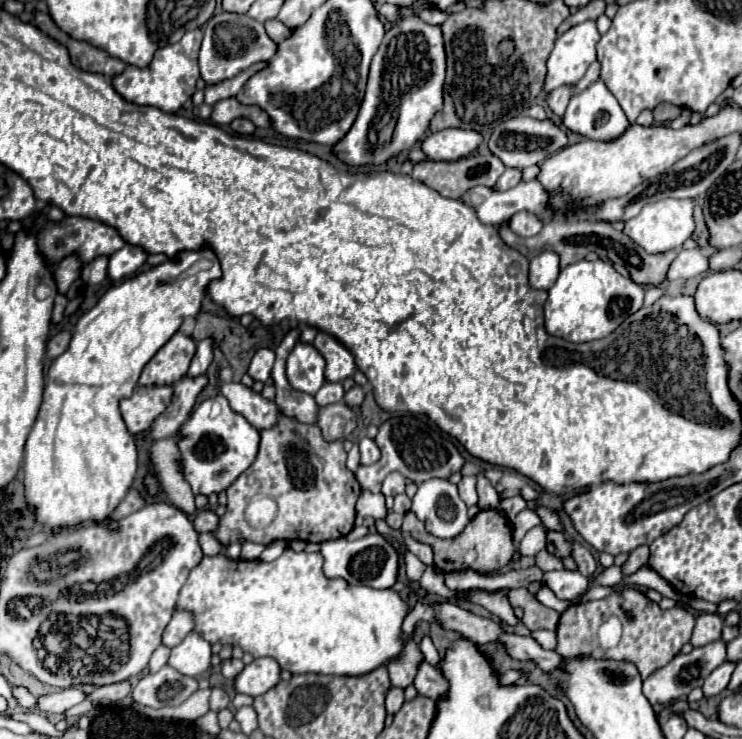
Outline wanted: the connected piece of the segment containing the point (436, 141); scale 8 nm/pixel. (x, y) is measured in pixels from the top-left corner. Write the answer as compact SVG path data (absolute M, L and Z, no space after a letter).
M444 129L430 133L422 141L422 153L430 161L456 161L470 155L482 141L480 133L464 129Z

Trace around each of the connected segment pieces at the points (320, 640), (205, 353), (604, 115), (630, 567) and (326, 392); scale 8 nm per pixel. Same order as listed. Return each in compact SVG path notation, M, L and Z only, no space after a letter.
M286 549L276 561L272 563L264 563L260 559L256 561L244 561L244 559L230 559L226 557L226 553L218 553L218 555L204 555L202 561L190 571L190 577L186 581L186 585L180 589L180 595L178 595L178 601L176 601L176 609L180 611L190 611L194 615L194 631L200 633L210 645L216 645L216 643L222 643L222 645L238 645L242 647L242 651L250 653L254 659L260 659L260 657L272 657L278 661L278 665L286 671L290 671L292 675L302 675L302 673L316 673L316 675L344 675L344 677L360 677L360 675L366 675L366 673L372 673L376 671L378 667L382 665L388 665L392 659L398 659L402 649L406 647L408 639L414 637L414 633L410 633L406 639L402 635L402 623L410 611L408 603L400 597L400 593L396 593L394 589L384 589L384 591L378 591L378 589L370 589L366 585L348 585L344 579L328 579L324 573L322 573L322 555L320 553L306 553L306 551L292 551L292 549Z
M206 337L206 339L198 341L196 355L194 355L192 365L190 365L190 369L188 369L188 375L190 375L190 377L196 377L196 375L206 373L208 365L212 363L212 357L214 357L214 339L212 339L212 337Z
M596 81L590 87L586 87L582 93L572 95L564 115L564 125L570 131L584 135L586 139L592 139L592 141L616 141L630 127L630 121L626 113L620 109L616 97L606 89L606 85L602 85L602 81Z
M640 545L638 549L634 549L634 551L630 553L630 559L628 559L626 565L622 567L622 573L624 573L624 575L636 573L640 567L644 567L644 565L648 563L648 555L650 555L650 551L648 551L646 545Z
M324 383L320 387L320 391L314 395L314 399L320 407L330 405L330 403L338 403L338 401L342 401L342 397L344 397L342 383Z

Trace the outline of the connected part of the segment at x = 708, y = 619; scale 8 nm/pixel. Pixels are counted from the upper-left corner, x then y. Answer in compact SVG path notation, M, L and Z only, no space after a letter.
M716 613L698 615L696 627L694 627L694 633L690 639L692 647L702 647L702 645L708 645L712 641L720 641L722 639L722 627L724 627L724 621Z

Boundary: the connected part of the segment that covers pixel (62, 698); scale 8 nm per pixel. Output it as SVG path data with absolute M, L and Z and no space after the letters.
M68 687L52 695L38 697L38 711L48 715L62 715L70 707L82 703L88 697L88 693L82 687Z

